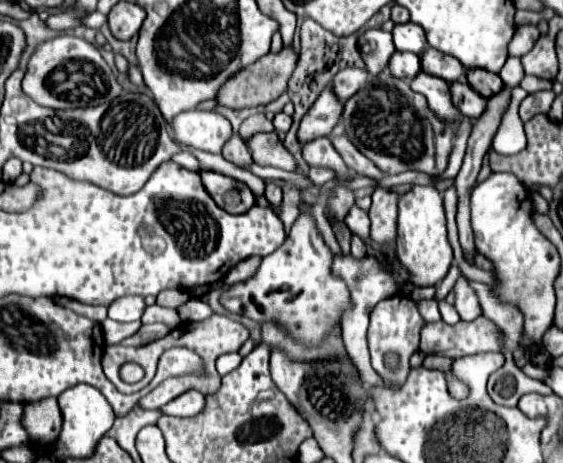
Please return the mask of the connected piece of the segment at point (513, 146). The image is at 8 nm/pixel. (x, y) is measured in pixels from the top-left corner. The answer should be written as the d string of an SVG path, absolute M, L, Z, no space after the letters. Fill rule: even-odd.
M521 86L513 88L511 106L509 106L501 126L499 126L499 132L493 138L493 150L499 152L499 154L505 154L505 156L517 154L527 144L527 138L525 138L525 132L523 132L523 122L517 114L517 108L519 108L519 104L525 96L527 96L527 92Z

